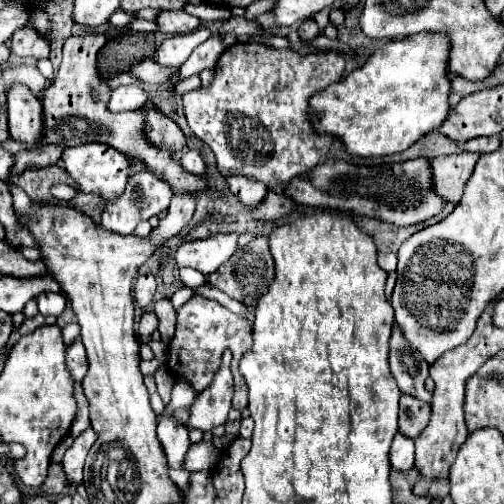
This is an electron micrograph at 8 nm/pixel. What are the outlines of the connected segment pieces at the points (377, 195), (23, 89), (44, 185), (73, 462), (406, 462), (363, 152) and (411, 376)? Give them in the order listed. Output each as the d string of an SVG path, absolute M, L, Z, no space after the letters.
M415 158L399 164L355 166L343 160L327 160L317 164L309 174L293 178L285 186L285 194L303 206L327 206L351 210L369 218L391 222L397 226L411 226L441 212L443 200L433 192L431 168L427 158Z
M15 84L9 90L9 134L15 142L25 142L29 150L41 142L41 100L27 86Z
M49 166L49 168L37 168L37 170L25 170L21 174L11 176L11 182L21 186L29 198L33 202L53 202L51 196L51 186L55 182L65 182L73 188L77 188L77 184L73 182L73 178L67 174L65 168L61 166Z
M87 428L79 438L75 438L75 442L67 448L65 458L63 458L63 470L67 474L69 480L69 494L77 492L77 486L83 480L83 464L85 464L85 456L89 452L89 448L95 442L95 432L91 428Z
M397 434L393 438L393 446L391 446L391 466L395 470L409 470L413 468L413 460L415 460L415 446L411 438L405 438L403 434Z
M421 32L387 42L381 50L373 52L369 60L345 76L341 82L327 86L321 94L315 94L309 102L317 120L313 128L317 134L329 134L343 142L347 154L351 156L385 156L407 150L421 136L437 130L449 112L449 78L447 78L447 58L449 58L449 38L445 34Z
M395 324L389 340L389 366L403 394L431 402L431 392L425 390L429 364L421 358L421 354L417 354L417 350L413 350L413 346L409 346L409 342L405 342L405 336Z

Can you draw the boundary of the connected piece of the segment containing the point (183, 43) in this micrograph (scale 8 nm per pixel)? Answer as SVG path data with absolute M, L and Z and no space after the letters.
M199 28L199 30L195 30L191 34L185 34L185 36L169 36L157 48L157 62L161 66L177 68L189 58L193 48L203 44L209 36L211 36L211 32L207 28Z

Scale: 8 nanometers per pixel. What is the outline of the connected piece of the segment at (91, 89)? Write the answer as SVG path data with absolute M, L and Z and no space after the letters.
M81 30L71 34L63 44L63 60L59 66L59 76L51 82L51 86L43 92L43 112L45 112L45 130L43 130L43 142L41 144L65 144L65 146L77 146L85 142L101 142L107 146L113 146L115 150L135 156L145 166L157 174L163 182L169 182L171 190L175 194L207 194L213 192L209 186L209 180L199 174L189 174L187 170L181 170L179 160L169 152L153 146L153 142L147 140L145 134L145 112L143 110L125 110L121 114L113 114L107 110L111 88L101 78L97 68L97 54L105 46L105 42L113 36L113 32L93 32L93 30Z

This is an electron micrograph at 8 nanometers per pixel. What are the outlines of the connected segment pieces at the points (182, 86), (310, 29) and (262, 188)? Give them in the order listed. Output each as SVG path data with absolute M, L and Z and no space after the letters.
M194 75L191 76L191 78L188 78L187 80L176 85L175 92L180 95L183 95L199 87L200 87L200 79L198 78L198 75Z
M315 20L303 22L297 32L299 32L299 38L301 38L303 42L309 42L309 40L313 40L313 38L317 38L317 36L321 34L321 32L319 32L319 26L315 24Z
M233 176L233 178L227 178L227 184L229 184L229 190L247 206L247 208L253 208L257 206L265 192L267 192L267 186L263 182L257 182L255 178L241 178L241 176Z

